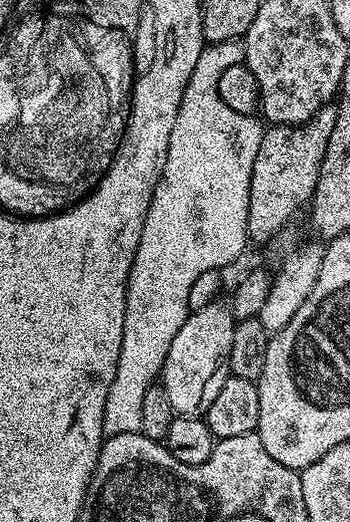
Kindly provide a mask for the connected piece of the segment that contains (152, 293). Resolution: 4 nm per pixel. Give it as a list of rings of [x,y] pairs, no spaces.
[[[230,39],[204,46],[201,57],[197,57],[197,69],[193,69],[193,77],[189,77],[189,85],[185,85],[185,97],[181,97],[181,109],[177,109],[177,121],[173,121],[173,133],[169,136],[169,157],[165,157],[165,169],[153,193],[153,201],[145,217],[145,229],[141,229],[141,245],[137,245],[137,257],[129,273],[125,333],[121,337],[117,373],[113,377],[113,385],[109,385],[109,397],[105,401],[104,436],[141,432],[141,401],[145,401],[145,393],[160,378],[169,345],[173,345],[177,329],[185,325],[189,314],[189,289],[193,281],[197,281],[201,273],[222,272],[223,267],[241,258],[243,250],[249,247],[249,181],[253,177],[253,160],[257,158],[257,149],[261,149],[265,127],[255,115],[229,109],[229,105],[221,101],[221,93],[217,93],[221,73],[225,73],[229,65],[242,62],[242,42]]]

